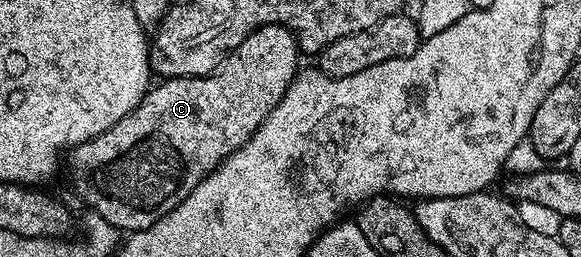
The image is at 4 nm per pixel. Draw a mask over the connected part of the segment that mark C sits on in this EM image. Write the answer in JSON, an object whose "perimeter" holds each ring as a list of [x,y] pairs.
{"perimeter":[[[262,25],[253,31],[237,49],[233,49],[230,56],[207,77],[169,77],[161,80],[159,82],[161,85],[153,84],[140,100],[140,104],[134,107],[134,111],[130,111],[122,119],[118,119],[118,123],[114,123],[114,127],[102,131],[102,135],[92,137],[89,141],[83,141],[80,145],[71,146],[66,157],[66,165],[72,168],[76,189],[84,196],[85,203],[89,205],[87,208],[91,212],[102,215],[102,219],[106,219],[120,231],[150,228],[155,221],[162,219],[174,207],[178,207],[178,203],[182,203],[182,199],[186,199],[186,195],[190,195],[190,191],[194,191],[194,187],[198,187],[198,183],[202,183],[204,177],[213,173],[235,149],[242,147],[242,143],[246,143],[250,139],[250,135],[254,135],[254,131],[264,122],[266,115],[270,115],[270,111],[288,90],[292,78],[298,72],[296,60],[299,57],[302,57],[302,50],[297,45],[294,34],[285,25]]]}

